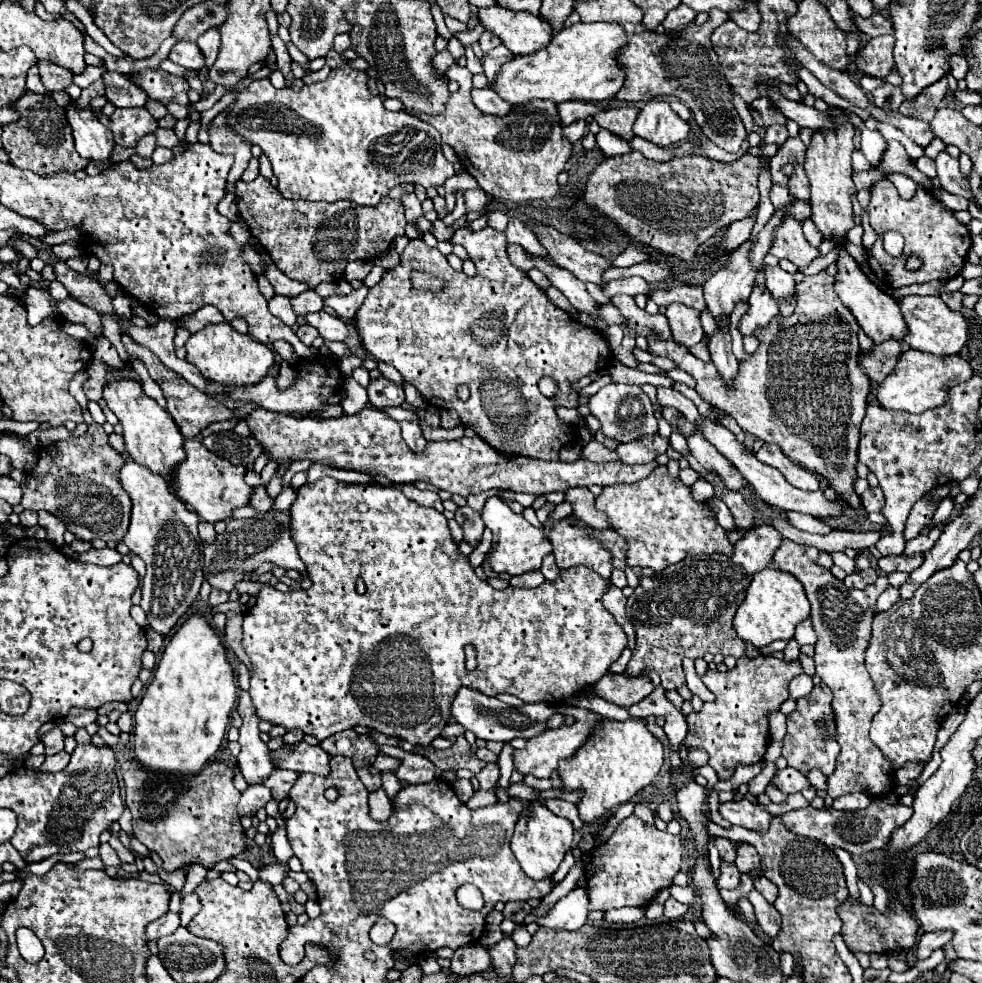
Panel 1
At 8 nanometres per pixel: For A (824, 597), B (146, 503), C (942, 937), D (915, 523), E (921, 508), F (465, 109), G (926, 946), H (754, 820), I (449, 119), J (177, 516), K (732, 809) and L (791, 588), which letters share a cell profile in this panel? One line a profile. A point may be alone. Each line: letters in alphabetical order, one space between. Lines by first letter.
A
B J
C G
D E
F I
H K
L

